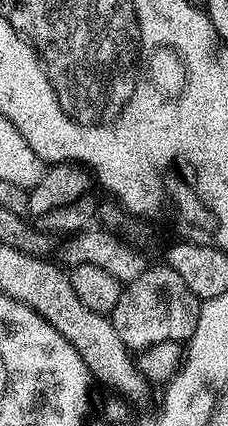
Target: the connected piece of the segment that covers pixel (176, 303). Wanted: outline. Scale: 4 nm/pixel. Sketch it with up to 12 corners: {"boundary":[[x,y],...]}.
{"boundary":[[171,267],[123,286],[127,349],[190,339],[202,303]]}

